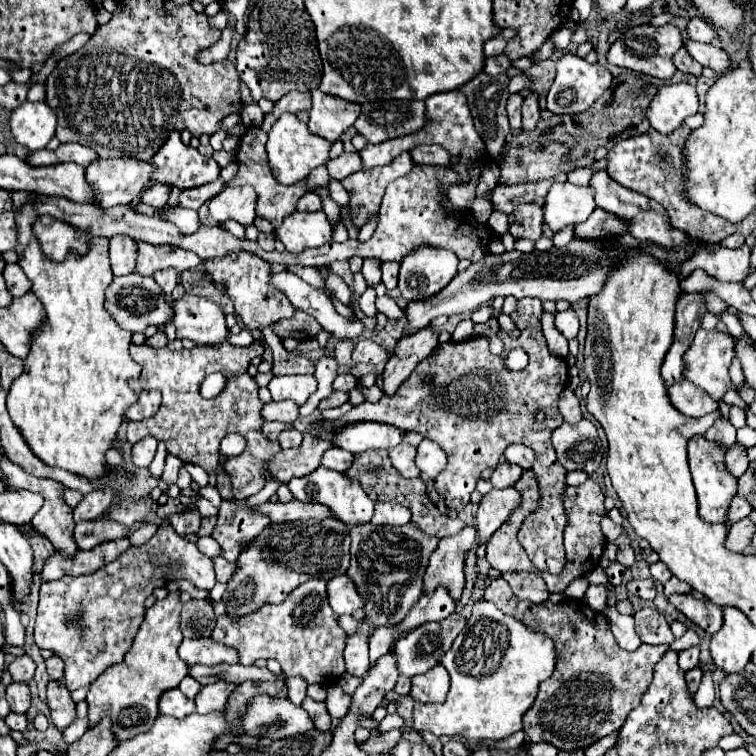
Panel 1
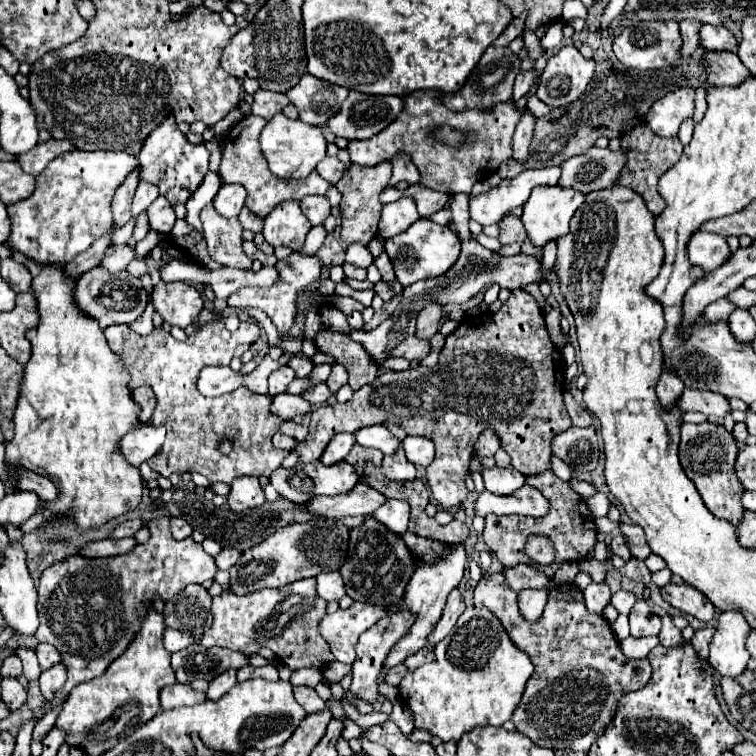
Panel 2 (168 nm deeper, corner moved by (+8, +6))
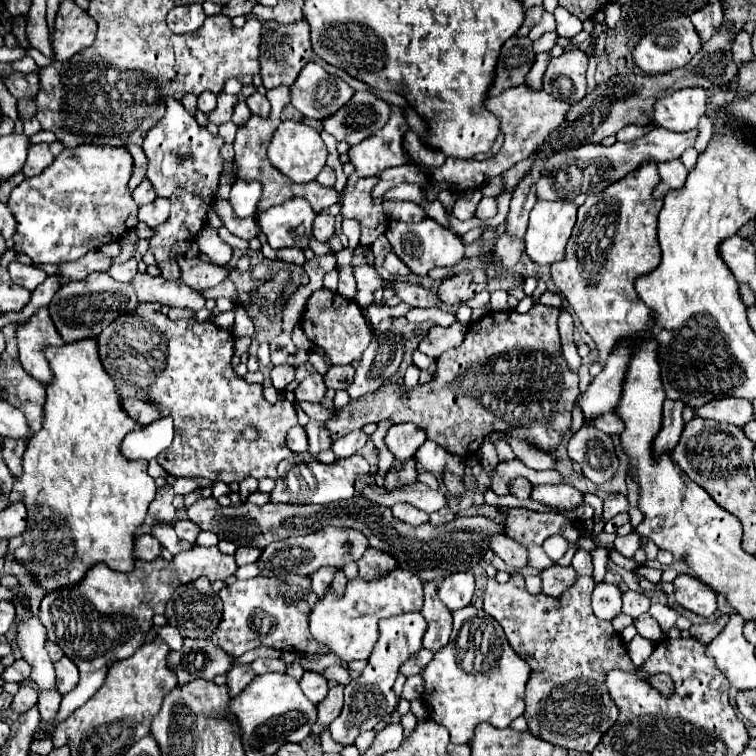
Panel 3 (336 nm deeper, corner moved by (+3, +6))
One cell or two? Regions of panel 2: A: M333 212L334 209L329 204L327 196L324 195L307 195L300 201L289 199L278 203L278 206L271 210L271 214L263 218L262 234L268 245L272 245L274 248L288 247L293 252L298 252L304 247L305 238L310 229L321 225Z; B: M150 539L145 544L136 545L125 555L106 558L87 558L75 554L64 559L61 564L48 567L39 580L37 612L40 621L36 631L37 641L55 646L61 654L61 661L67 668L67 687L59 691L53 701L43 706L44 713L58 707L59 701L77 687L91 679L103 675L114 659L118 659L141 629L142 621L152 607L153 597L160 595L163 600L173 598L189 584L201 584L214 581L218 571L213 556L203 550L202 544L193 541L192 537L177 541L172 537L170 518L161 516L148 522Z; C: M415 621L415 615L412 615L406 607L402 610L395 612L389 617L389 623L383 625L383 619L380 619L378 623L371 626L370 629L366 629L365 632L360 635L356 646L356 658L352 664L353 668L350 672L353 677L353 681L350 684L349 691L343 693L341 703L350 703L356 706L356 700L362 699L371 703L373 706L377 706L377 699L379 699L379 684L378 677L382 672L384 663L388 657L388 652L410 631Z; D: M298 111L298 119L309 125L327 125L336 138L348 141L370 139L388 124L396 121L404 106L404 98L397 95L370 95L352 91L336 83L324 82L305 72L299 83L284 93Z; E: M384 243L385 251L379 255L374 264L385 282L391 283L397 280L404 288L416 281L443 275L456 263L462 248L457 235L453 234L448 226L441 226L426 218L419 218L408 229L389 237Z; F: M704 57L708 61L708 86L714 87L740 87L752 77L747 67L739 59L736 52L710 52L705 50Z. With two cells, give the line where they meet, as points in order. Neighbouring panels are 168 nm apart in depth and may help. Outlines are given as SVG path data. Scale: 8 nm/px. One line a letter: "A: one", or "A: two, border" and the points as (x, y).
A: two, border (300, 201), (299, 206), (302, 213), (312, 226)
B: one
C: one
D: two, border (350, 90), (342, 101), (338, 112), (326, 124)
E: two, border (385, 250), (392, 265), (396, 279)
F: one

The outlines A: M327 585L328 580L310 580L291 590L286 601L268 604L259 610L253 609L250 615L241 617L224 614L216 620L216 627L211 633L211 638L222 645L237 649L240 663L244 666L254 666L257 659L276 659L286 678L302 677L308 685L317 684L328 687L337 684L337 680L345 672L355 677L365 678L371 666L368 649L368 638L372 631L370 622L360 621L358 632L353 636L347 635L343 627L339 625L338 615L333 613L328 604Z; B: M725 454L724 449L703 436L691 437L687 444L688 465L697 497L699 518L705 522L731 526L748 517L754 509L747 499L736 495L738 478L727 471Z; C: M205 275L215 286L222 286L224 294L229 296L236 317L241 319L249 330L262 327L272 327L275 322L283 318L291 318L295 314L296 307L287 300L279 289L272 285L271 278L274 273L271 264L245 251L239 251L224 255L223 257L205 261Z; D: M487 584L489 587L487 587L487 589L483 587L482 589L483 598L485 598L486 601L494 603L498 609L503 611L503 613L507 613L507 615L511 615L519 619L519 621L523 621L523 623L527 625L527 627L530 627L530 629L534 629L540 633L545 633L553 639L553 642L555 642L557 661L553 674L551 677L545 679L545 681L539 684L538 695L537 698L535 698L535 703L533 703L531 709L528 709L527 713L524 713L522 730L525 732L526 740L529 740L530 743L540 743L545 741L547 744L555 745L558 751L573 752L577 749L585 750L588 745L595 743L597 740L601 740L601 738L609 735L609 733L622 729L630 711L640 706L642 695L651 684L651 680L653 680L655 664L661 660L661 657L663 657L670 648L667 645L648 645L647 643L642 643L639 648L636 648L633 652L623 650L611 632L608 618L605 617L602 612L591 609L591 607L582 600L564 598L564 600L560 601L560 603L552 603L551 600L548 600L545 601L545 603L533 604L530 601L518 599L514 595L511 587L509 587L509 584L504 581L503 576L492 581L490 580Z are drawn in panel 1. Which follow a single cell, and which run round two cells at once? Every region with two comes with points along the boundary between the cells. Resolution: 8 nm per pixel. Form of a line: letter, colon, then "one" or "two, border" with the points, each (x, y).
A: two, border (350, 636), (343, 647), (343, 662), (346, 671)
B: two, border (735, 493), (730, 498), (726, 508), (724, 522)
C: one
D: one

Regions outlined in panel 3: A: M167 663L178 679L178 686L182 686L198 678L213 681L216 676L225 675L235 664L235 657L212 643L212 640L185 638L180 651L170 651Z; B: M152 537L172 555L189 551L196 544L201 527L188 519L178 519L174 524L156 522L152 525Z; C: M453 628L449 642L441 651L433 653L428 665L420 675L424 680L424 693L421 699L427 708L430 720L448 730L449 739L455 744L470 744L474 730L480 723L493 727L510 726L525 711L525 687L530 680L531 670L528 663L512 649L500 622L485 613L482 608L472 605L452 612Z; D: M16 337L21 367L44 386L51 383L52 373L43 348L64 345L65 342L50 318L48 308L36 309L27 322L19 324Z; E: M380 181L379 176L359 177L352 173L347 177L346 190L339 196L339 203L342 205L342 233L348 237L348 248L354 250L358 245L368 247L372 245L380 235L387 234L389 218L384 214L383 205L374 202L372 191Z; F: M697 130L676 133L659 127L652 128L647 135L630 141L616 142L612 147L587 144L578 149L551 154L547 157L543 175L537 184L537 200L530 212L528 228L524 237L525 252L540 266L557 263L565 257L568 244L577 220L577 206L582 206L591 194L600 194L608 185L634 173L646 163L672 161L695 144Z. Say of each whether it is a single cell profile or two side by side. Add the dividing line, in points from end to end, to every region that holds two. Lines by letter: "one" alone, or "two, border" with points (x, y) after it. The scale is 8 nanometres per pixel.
A: one
B: two, border (173, 524), (173, 529), (180, 538), (193, 543)
C: one
D: one
E: two, border (344, 218), (351, 217), (359, 223), (359, 244)
F: two, border (537, 200), (568, 200), (577, 205)

